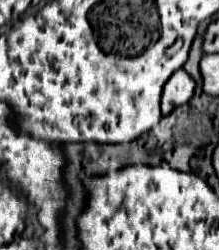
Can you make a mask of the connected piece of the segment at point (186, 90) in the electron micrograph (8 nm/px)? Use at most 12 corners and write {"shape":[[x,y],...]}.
{"shape":[[184,69],[174,71],[162,91],[162,115],[184,105],[196,83]]}

